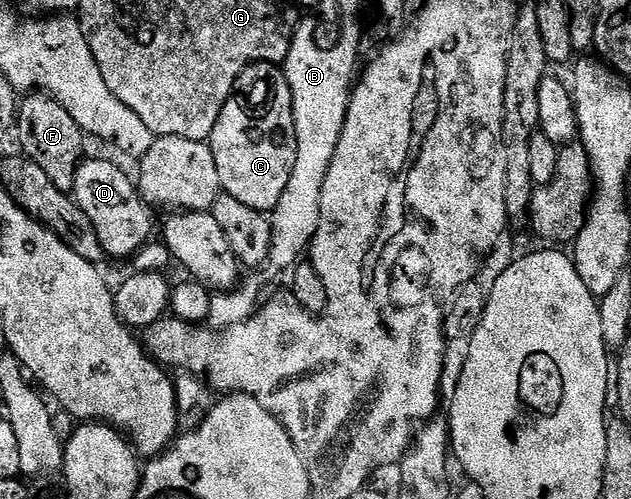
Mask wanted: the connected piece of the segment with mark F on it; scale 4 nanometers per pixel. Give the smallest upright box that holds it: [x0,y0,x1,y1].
[17,91,85,194]

